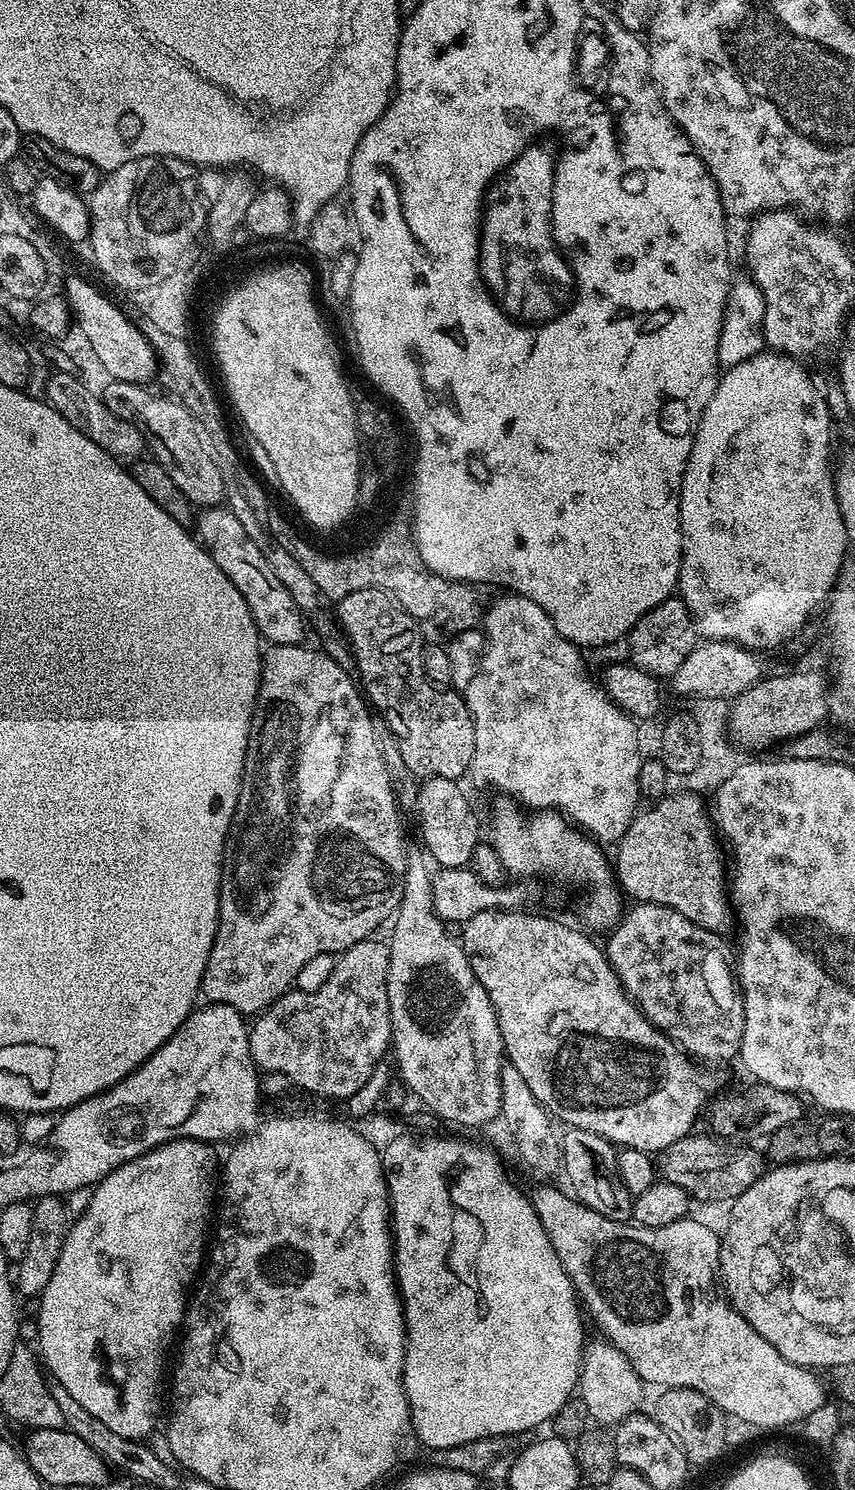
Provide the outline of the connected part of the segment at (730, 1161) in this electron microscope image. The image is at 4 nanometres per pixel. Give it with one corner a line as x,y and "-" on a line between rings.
689,1134
678,1138
658,1156
658,1172
674,1186
682,1186
689,1197
697,1201
736,1200
758,1177
766,1171
766,1160
752,1148
740,1142
729,1142
715,1134
696,1136

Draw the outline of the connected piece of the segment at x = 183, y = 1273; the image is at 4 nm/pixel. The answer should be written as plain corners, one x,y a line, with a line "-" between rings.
171,1140
154,1150
144,1152
138,1158
118,1166
106,1178
102,1178
99,1184
91,1189
92,1197
84,1208
80,1217
71,1221
68,1229
68,1237
64,1240
62,1254
58,1254
58,1266
50,1274
50,1282
46,1282
43,1292
38,1297
40,1303
40,1348
39,1355
42,1364
50,1373
51,1379
56,1380
66,1390
70,1390
70,1398
79,1402
94,1418
102,1418
102,1426
110,1426
114,1434
122,1434
122,1438
131,1440
144,1440
152,1432
156,1424
156,1411
160,1408
160,1379
164,1376
164,1351
172,1339
178,1336
178,1329
183,1325
184,1314
188,1310
190,1299
190,1287
188,1283
195,1281
198,1276
196,1264
203,1263
206,1240
204,1244
204,1231
209,1231
208,1215
214,1212
214,1193
218,1188
218,1160
216,1164
216,1152
207,1140

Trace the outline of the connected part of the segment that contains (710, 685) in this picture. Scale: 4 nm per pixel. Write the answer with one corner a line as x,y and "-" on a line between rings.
720,640
703,641
686,656
668,680
673,692
686,698
716,700
734,698
744,692
751,684
763,677
762,662
753,649
745,648
733,642

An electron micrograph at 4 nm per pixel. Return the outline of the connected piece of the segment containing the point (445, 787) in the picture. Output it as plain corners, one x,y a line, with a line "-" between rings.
437,776
427,777
420,785
418,806
414,813
417,819
420,818
420,840
434,854
441,868
463,868
471,865
474,850
482,840
480,820
460,786
455,780

